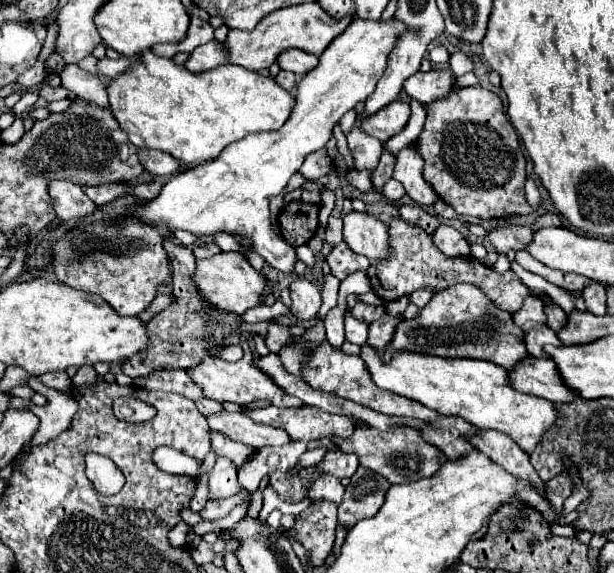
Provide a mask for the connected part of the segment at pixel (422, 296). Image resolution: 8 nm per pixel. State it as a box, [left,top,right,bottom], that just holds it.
[411,287,435,307]

